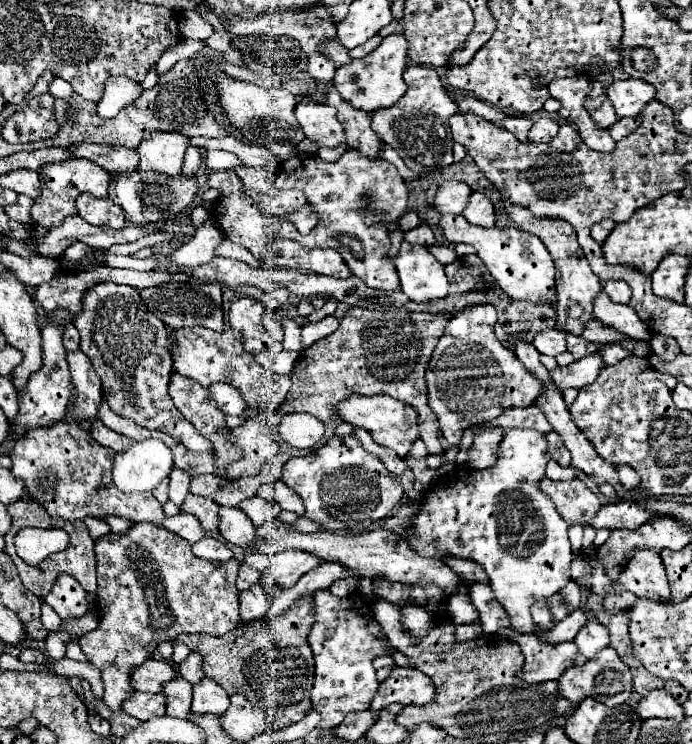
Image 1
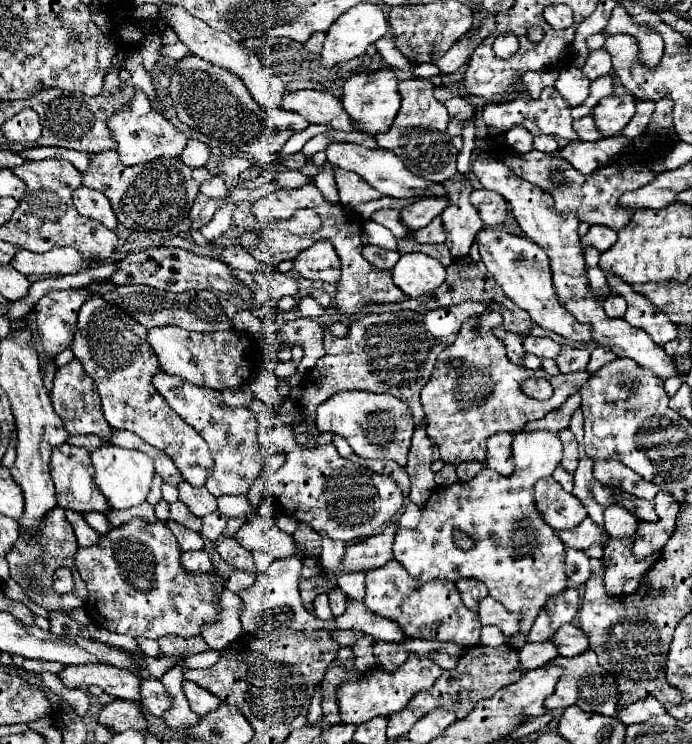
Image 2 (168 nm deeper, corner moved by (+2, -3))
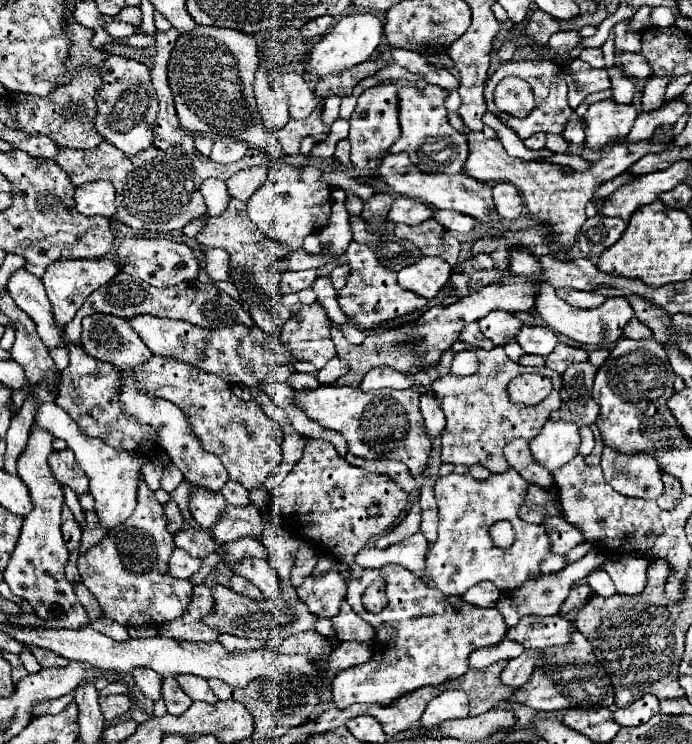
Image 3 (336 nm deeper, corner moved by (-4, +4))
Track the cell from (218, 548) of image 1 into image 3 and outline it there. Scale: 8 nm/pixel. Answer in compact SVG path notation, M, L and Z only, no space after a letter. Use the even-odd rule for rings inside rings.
M174 549L170 557L170 575L178 579L190 579L194 573L200 571L200 567L202 567L200 557L192 557L182 549Z

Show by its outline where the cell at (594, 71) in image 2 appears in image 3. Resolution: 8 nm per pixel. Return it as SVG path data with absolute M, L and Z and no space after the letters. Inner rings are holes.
M626 21L614 25L614 43L616 43L616 51L618 51L618 53L626 53L626 51L638 53L638 49L640 49L638 35L626 35L626 33L632 33L632 31L628 29Z

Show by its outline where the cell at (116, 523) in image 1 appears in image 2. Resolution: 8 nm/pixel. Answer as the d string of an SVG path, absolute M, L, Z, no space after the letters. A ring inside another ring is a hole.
M86 512L84 514L84 520L88 522L90 528L94 528L98 534L106 534L110 530L110 524L106 520L106 514L102 512Z

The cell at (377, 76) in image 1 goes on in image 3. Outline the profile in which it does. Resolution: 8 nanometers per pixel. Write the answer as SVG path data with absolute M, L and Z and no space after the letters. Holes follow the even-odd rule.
M382 83L376 87L366 89L356 103L356 109L350 117L350 135L348 141L352 143L350 159L356 165L358 179L368 179L376 175L378 159L388 153L390 145L400 137L400 125L398 125L398 87L394 83Z

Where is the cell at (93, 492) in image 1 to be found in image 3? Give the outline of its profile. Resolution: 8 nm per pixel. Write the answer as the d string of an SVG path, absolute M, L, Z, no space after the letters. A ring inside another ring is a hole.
M72 449L54 451L50 455L50 467L54 469L54 475L58 477L58 481L62 481L62 485L74 489L76 495L88 493L88 477L78 467L78 461L76 461Z

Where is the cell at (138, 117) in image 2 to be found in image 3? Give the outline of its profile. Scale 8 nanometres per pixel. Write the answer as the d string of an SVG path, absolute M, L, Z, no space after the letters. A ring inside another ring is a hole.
M112 55L106 59L100 71L104 77L104 85L98 91L98 117L96 117L98 133L102 133L102 137L108 143L118 147L126 155L136 155L148 149L154 141L152 115L158 113L158 99L150 83L148 67L134 59Z

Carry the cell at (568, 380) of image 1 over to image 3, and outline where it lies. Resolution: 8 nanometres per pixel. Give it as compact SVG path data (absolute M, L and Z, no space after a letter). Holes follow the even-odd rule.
M496 345L490 351L486 349L474 349L480 361L480 367L474 375L468 377L456 377L450 373L450 359L446 359L446 353L442 353L440 365L438 365L438 379L430 383L430 389L434 397L440 401L442 411L446 415L446 427L442 431L442 461L452 465L484 465L492 473L504 473L510 469L508 461L504 459L502 447L506 441L514 437L524 437L526 441L534 439L542 425L548 421L550 411L558 409L562 405L560 389L562 389L562 375L554 373L548 367L524 367L520 363L514 363L504 347ZM522 373L540 373L552 379L552 393L536 403L536 405L520 405L512 403L508 395L508 383L522 375Z

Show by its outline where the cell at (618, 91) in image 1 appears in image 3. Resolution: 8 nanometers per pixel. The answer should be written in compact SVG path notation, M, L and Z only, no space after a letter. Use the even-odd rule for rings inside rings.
M604 99L592 103L584 115L586 119L586 147L602 147L616 137L624 137L638 117L636 107Z

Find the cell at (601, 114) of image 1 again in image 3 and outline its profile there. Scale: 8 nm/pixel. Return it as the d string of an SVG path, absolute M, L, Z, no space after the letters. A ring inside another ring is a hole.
M574 112L567 122L566 131L562 133L562 137L568 143L584 145L584 139L586 139L586 123L584 123L584 119Z

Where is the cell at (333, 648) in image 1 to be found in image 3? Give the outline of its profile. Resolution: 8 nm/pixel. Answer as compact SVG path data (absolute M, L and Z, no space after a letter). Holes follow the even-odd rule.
M330 569L318 579L308 577L300 587L296 587L296 591L314 615L334 617L346 595L346 583L336 569Z

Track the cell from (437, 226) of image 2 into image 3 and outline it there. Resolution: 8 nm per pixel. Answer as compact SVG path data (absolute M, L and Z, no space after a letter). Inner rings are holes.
M436 211L434 219L446 227L448 231L458 231L458 233L468 233L474 227L474 219L470 215L458 213L458 211Z

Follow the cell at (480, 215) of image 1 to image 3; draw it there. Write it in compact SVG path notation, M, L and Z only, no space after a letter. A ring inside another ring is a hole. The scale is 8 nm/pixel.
M496 183L492 187L492 197L494 197L496 213L504 219L516 219L524 209L518 189L510 183Z

